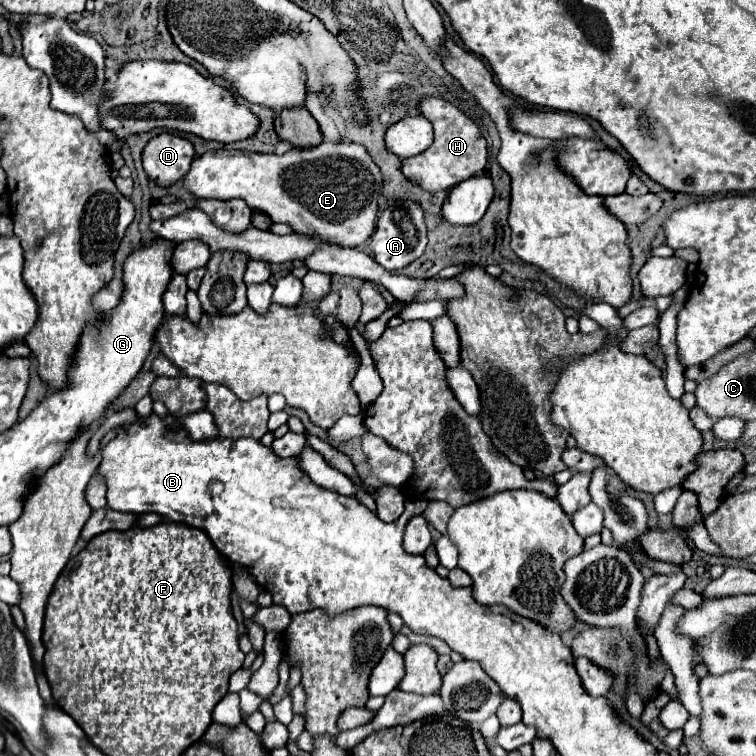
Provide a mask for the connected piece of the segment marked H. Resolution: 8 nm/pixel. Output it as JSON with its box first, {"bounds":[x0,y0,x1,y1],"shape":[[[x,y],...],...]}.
{"bounds":[402,96,488,192],"shape":[[[430,96],[420,102],[420,112],[434,126],[434,144],[426,152],[404,160],[402,172],[412,184],[416,184],[428,192],[452,190],[456,184],[460,184],[484,170],[484,166],[488,162],[486,140],[484,140],[480,128],[462,110],[458,110],[444,98]]]}

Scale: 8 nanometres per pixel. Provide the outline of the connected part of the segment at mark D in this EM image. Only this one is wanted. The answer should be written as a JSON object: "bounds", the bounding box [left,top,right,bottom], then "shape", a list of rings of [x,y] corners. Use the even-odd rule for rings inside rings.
{"bounds":[142,132,194,186],"shape":[[[162,132],[148,140],[142,152],[144,172],[160,186],[170,186],[178,182],[194,160],[194,148],[190,140]]]}

